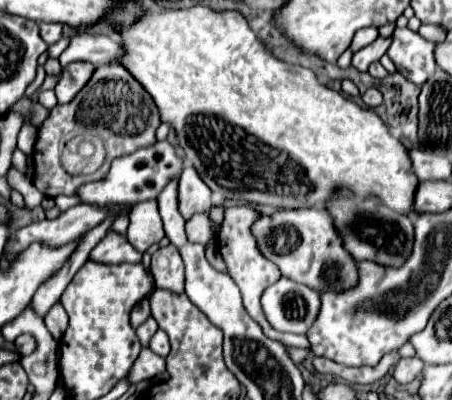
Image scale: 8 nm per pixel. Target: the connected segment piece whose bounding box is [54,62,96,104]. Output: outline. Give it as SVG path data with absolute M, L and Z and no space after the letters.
M72 62L64 68L62 78L58 80L54 92L58 96L60 104L68 104L72 102L72 98L86 86L86 82L90 80L90 76L94 74L96 66L90 62Z

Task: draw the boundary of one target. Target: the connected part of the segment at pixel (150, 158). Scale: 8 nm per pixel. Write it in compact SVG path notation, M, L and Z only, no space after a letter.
M156 142L150 148L140 148L138 152L132 152L130 156L120 156L112 162L112 168L106 178L98 182L84 184L78 190L78 196L86 204L138 204L144 200L154 200L158 198L158 192L166 186L166 180L170 176L180 176L184 168L184 156L178 152L178 148L170 146L170 142Z

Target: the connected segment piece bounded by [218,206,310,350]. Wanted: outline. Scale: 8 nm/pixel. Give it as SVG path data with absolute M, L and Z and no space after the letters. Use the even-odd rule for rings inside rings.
M234 206L234 208L228 208L228 210L226 210L224 224L222 224L222 232L220 232L220 238L218 238L218 252L220 252L222 258L224 258L226 274L238 284L238 288L240 288L240 292L242 292L242 300L244 300L246 312L250 314L250 318L252 318L254 322L262 324L262 332L266 332L268 338L274 338L274 340L278 340L278 342L282 342L282 344L288 344L288 346L298 346L298 348L308 350L308 348L310 348L310 346L308 346L310 342L306 340L306 336L286 334L286 332L274 330L274 328L268 324L268 320L266 320L266 316L264 316L264 312L262 312L260 296L262 296L262 292L264 292L270 284L278 282L280 270L278 270L270 260L266 260L266 258L260 254L258 246L254 244L254 236L252 236L252 232L250 232L250 226L252 226L258 218L260 218L260 214L258 214L256 210L252 210L252 208L248 208L248 206Z

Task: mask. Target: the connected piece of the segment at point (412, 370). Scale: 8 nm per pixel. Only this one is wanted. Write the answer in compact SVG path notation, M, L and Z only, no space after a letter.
M414 356L414 358L400 358L400 362L398 362L396 370L394 370L394 380L400 382L400 384L408 384L416 376L420 376L422 368L424 368L424 362L418 356Z

